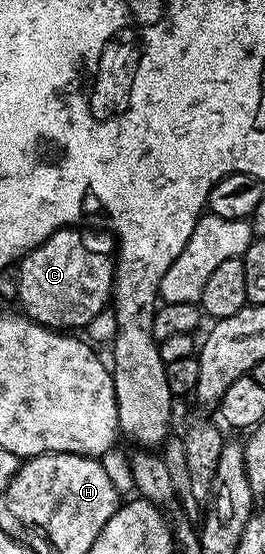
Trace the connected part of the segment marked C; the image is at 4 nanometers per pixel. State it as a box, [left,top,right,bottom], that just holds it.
[18,228,116,332]

